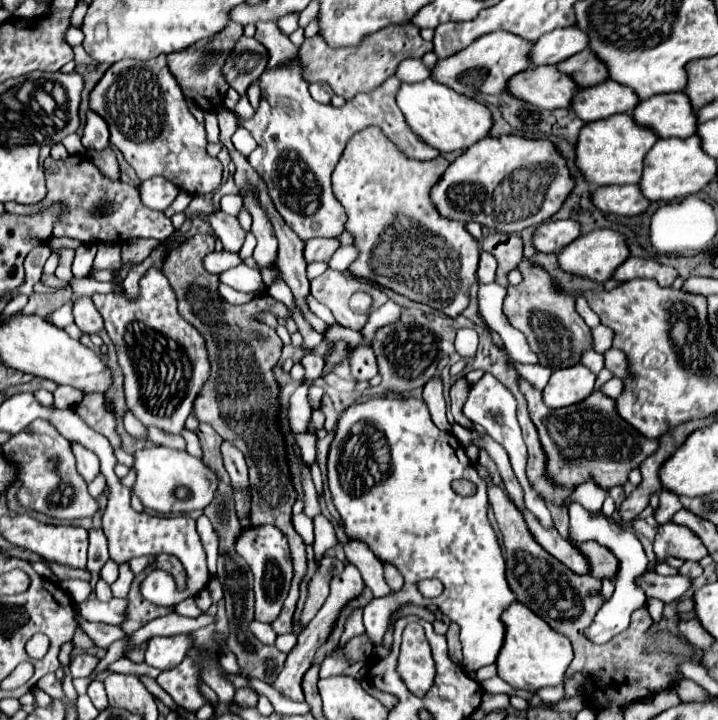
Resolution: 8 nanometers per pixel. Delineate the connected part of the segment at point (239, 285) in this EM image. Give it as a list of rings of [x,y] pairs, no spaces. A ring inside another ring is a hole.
[[[245,263],[233,267],[233,269],[227,269],[219,275],[219,281],[233,287],[235,291],[243,291],[243,293],[249,293],[249,291],[257,291],[257,293],[263,293],[267,291],[265,283],[261,281],[261,275],[257,269],[251,269],[247,267]]]

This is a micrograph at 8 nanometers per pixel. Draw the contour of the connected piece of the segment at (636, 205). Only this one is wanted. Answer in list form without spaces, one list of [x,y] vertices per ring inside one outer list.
[[[639,185],[597,187],[591,193],[591,201],[599,211],[613,215],[639,215],[649,207],[649,201],[641,195]]]

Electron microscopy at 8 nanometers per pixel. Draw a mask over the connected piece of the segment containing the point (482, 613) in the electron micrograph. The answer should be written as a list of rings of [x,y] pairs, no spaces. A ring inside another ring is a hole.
[[[413,397],[369,399],[351,405],[341,415],[335,437],[329,447],[327,483],[331,499],[341,515],[345,535],[351,541],[365,543],[383,563],[397,567],[407,583],[403,585],[403,589],[391,591],[389,595],[377,597],[365,605],[363,623],[373,647],[379,647],[383,643],[383,637],[391,627],[393,617],[399,613],[403,605],[437,605],[451,621],[455,621],[461,627],[463,669],[471,673],[483,665],[495,663],[497,651],[501,649],[505,637],[505,627],[499,615],[501,611],[505,611],[505,605],[515,601],[515,595],[505,581],[505,561],[501,555],[501,547],[487,519],[487,483],[479,477],[477,469],[473,467],[457,439],[451,433],[443,433],[433,425],[427,405]],[[453,479],[473,481],[477,485],[477,493],[471,497],[457,495],[451,489]],[[431,577],[439,579],[445,587],[445,591],[437,599],[425,599],[417,591],[417,581]]]

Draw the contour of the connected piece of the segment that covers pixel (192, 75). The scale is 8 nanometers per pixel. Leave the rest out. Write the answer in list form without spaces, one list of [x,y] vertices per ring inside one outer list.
[[[229,23],[219,33],[211,35],[207,39],[201,39],[183,51],[175,51],[175,53],[167,55],[167,65],[169,65],[171,73],[177,77],[179,85],[183,89],[183,95],[187,99],[191,99],[201,111],[219,111],[219,107],[225,99],[225,93],[229,89],[229,83],[225,81],[225,75],[223,75],[223,63],[225,63],[225,57],[233,51],[233,47],[241,35],[243,35],[243,27],[239,23]]]

